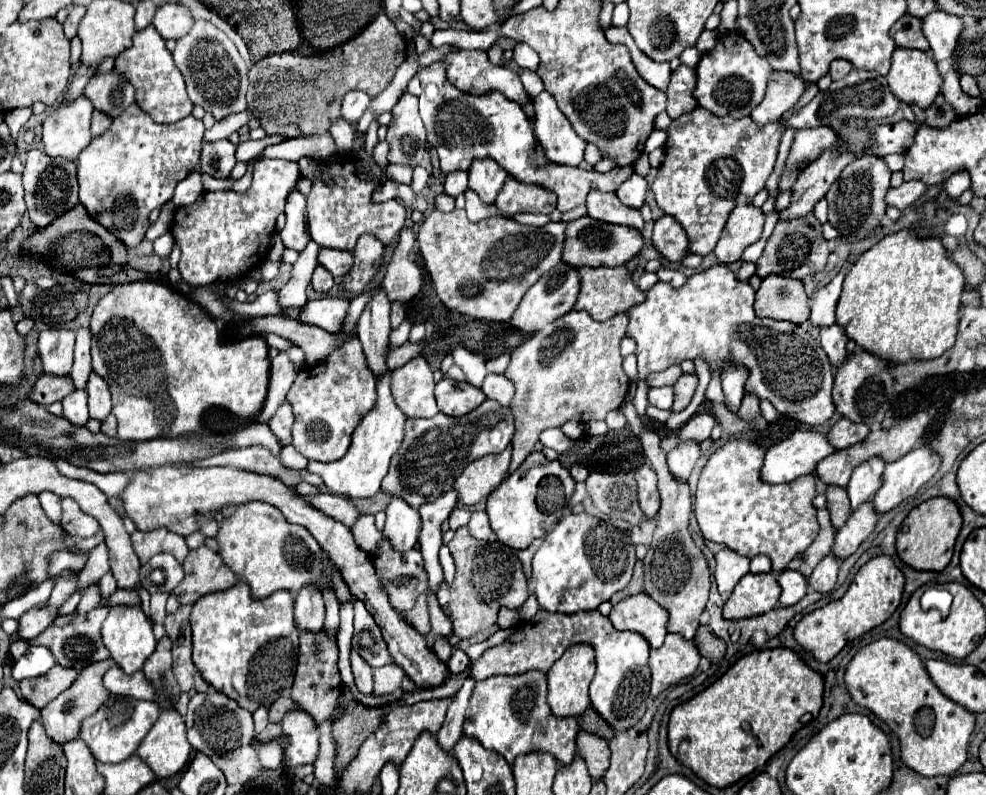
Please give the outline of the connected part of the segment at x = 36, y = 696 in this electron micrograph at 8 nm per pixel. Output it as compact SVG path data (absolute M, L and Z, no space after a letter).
M54 666L46 676L42 678L30 678L26 682L20 682L20 692L26 702L30 702L36 708L44 708L50 704L58 694L68 690L72 682L76 680L76 670L62 670L62 666Z

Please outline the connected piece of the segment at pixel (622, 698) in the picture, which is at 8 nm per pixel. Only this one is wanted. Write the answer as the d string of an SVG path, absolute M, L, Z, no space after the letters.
M544 608L536 612L532 620L522 620L514 632L500 644L488 648L478 660L470 664L468 676L486 680L496 674L524 674L528 670L548 672L552 664L574 644L590 644L596 652L596 674L590 684L592 708L614 728L628 730L646 712L646 700L650 692L650 668L648 668L648 642L634 632L614 630L612 622L598 610L590 614L554 614Z

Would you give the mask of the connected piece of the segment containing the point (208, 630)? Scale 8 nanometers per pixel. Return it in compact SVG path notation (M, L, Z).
M238 582L226 592L202 596L192 608L190 624L192 662L212 688L234 698L248 712L270 706L280 696L290 696L298 656L298 630L294 630L294 598L288 590L278 590L258 600L250 594L246 582Z

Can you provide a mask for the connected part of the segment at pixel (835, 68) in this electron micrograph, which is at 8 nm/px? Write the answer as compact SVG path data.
M838 58L838 60L834 60L834 62L830 64L830 74L834 76L834 80L844 78L850 70L852 70L852 62L848 62L848 60L844 60L844 58Z

